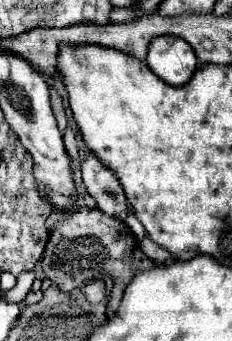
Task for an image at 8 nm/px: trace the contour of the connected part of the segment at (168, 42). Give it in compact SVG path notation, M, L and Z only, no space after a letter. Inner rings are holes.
M163 35L149 43L147 65L165 83L181 87L193 77L197 69L197 57L195 51L183 43L183 39Z

